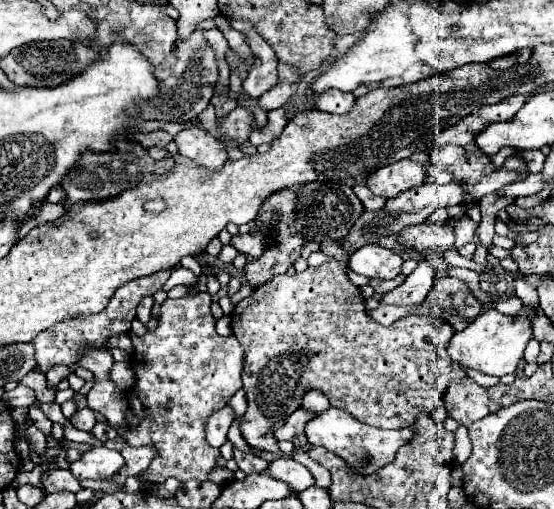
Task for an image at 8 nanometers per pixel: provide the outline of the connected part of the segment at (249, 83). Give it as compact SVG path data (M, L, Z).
M229 20L229 24L231 24L231 28L239 30L245 36L245 40L257 60L251 66L249 76L243 80L243 90L249 96L259 98L263 92L267 92L271 86L277 84L279 60L275 58L275 52L271 50L271 46L263 38L259 38L255 24L251 24L249 20Z

